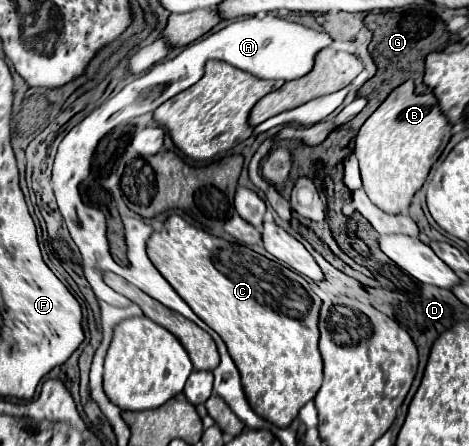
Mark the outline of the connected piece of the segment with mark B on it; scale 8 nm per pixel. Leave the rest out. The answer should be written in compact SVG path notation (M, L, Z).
M413 82L395 88L365 120L355 140L355 156L361 166L363 190L369 200L387 214L407 214L411 198L423 186L449 138L451 124L445 120L431 92L415 94Z

